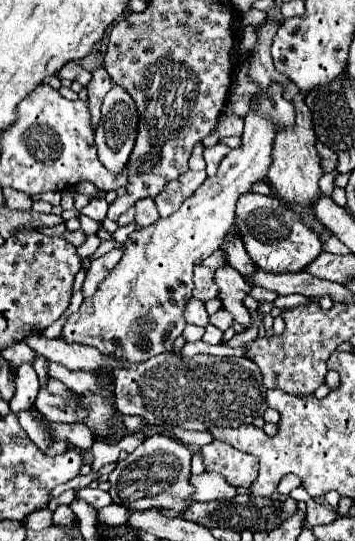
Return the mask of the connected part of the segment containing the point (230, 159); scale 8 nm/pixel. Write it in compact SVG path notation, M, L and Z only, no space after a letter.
M272 85L268 97L256 101L254 109L246 115L242 145L232 149L220 161L218 173L206 177L206 181L176 213L154 221L150 227L132 231L124 243L120 263L98 285L96 293L86 297L80 309L66 319L60 333L64 341L92 345L100 353L110 355L108 363L94 371L100 385L114 383L110 369L114 369L120 359L134 365L172 351L174 339L182 335L186 327L182 313L186 303L192 299L192 271L220 247L224 235L234 227L238 197L248 193L254 181L268 175L272 141L276 131L284 125L294 125L294 109L292 103L282 97L282 87Z

